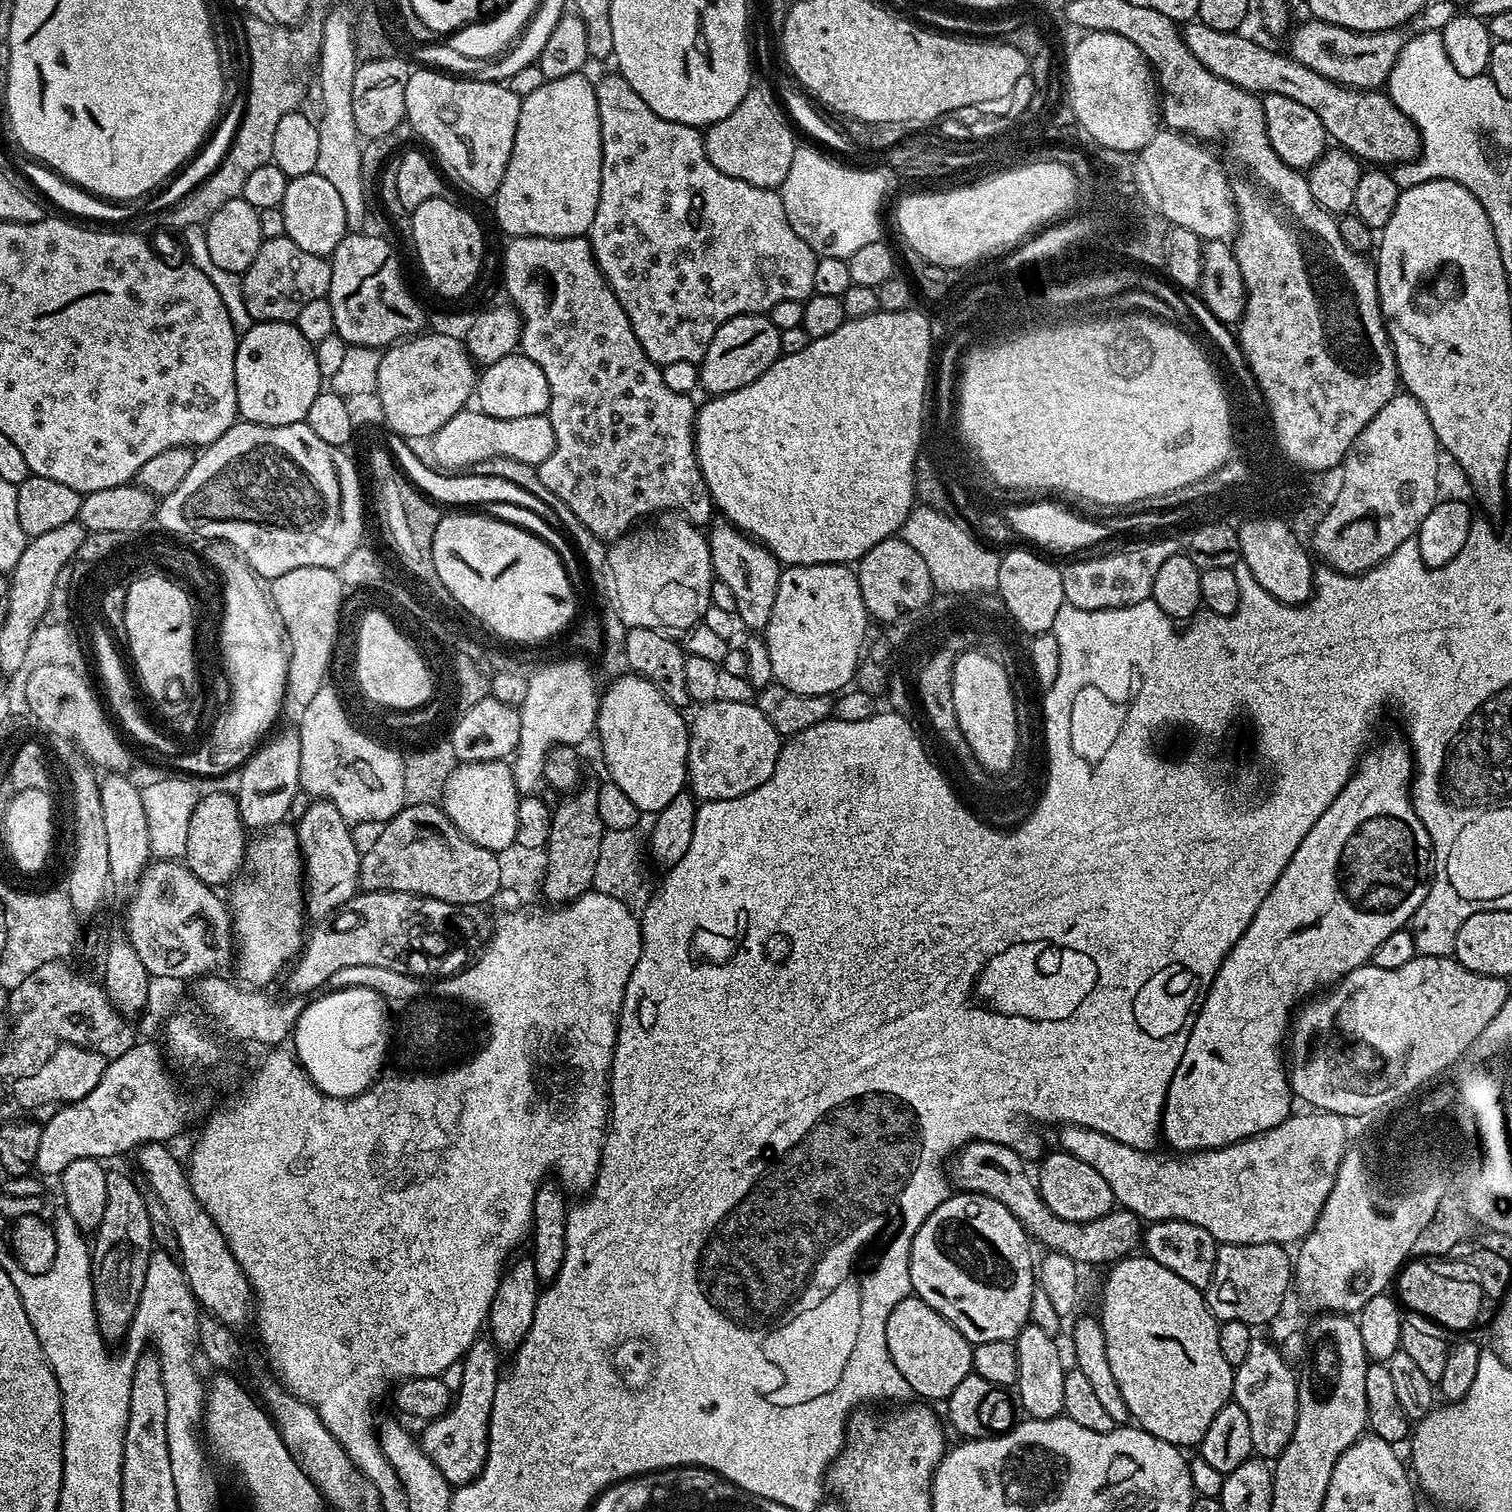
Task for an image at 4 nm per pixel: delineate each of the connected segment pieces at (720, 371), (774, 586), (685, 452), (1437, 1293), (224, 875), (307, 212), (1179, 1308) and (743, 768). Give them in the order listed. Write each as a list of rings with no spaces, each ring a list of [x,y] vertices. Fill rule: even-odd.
[[[749,314],[730,318],[718,326],[714,338],[710,338],[710,346],[706,346],[706,354],[698,365],[700,388],[708,391],[709,397],[742,390],[742,386],[750,386],[750,382],[754,382],[754,378],[764,373],[781,355],[780,332],[774,326],[771,315]]]
[[[713,523],[706,532],[715,579],[730,586],[736,603],[735,619],[740,619],[749,633],[763,633],[770,622],[770,614],[774,614],[774,598],[778,594],[782,565],[763,544],[745,536],[733,524],[719,523]]]
[[[513,236],[507,241],[508,249],[504,252],[504,288],[508,291],[511,303],[520,313],[522,321],[520,326],[519,351],[538,366],[542,366],[542,374],[546,374],[546,382],[550,386],[550,402],[548,403],[547,417],[553,427],[554,442],[553,453],[536,468],[538,478],[550,494],[562,498],[574,514],[578,514],[578,522],[586,526],[586,530],[593,532],[599,540],[613,542],[629,531],[637,522],[651,517],[653,514],[679,513],[690,523],[704,526],[713,519],[714,505],[710,490],[704,484],[700,463],[696,457],[696,414],[697,405],[692,405],[693,397],[683,392],[670,390],[660,373],[661,365],[655,364],[646,350],[642,350],[642,342],[634,334],[630,326],[630,318],[626,318],[626,310],[622,310],[622,302],[614,298],[614,290],[604,281],[602,270],[596,264],[592,253],[591,243],[584,236],[571,236],[570,238],[542,238],[541,236]]]
[[[1415,1260],[1405,1263],[1394,1281],[1394,1292],[1399,1303],[1407,1311],[1430,1318],[1445,1330],[1453,1328],[1454,1331],[1460,1332],[1456,1334],[1467,1333],[1464,1331],[1479,1318],[1480,1307],[1486,1304],[1483,1290],[1474,1281],[1468,1279],[1458,1281],[1446,1278],[1445,1275],[1438,1276],[1430,1270],[1428,1262]]]
[[[205,791],[201,795],[190,814],[190,830],[186,834],[186,854],[182,863],[192,871],[194,878],[213,886],[231,885],[241,875],[240,868],[242,872],[246,864],[246,829],[231,791]]]
[[[317,172],[291,177],[286,186],[286,198],[282,198],[279,208],[282,210],[282,218],[286,218],[284,234],[309,254],[331,257],[338,242],[342,242],[349,231],[342,197],[338,195],[338,190],[334,190],[333,184],[326,182],[326,178]]]
[[[1146,1254],[1115,1261],[1107,1272],[1098,1319],[1102,1334],[1106,1334],[1106,1362],[1110,1362],[1110,1374],[1114,1374],[1118,1390],[1122,1390],[1129,1417],[1154,1438],[1162,1438],[1162,1442],[1175,1444],[1181,1450],[1188,1450],[1191,1444],[1199,1446],[1218,1410],[1232,1400],[1234,1375],[1234,1366],[1222,1358],[1218,1347],[1220,1324],[1208,1308],[1205,1293]]]
[[[709,700],[701,703],[688,729],[687,787],[697,801],[725,800],[750,794],[770,774],[780,757],[782,737],[755,703]]]

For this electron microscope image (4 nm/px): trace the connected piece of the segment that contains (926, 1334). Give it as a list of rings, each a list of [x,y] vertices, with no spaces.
[[[918,1295],[902,1298],[886,1318],[886,1346],[888,1359],[898,1366],[902,1378],[910,1382],[913,1393],[921,1401],[947,1401],[948,1395],[967,1376],[973,1375],[973,1345],[942,1314],[938,1314]]]

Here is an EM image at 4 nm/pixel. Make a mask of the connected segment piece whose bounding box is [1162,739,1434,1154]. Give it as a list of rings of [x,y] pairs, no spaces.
[[[1403,739],[1400,740],[1388,740],[1385,744],[1378,745],[1377,748],[1375,746],[1369,747],[1361,755],[1355,772],[1346,782],[1346,786],[1342,786],[1338,798],[1334,798],[1334,802],[1330,802],[1330,806],[1326,806],[1322,818],[1318,818],[1318,822],[1314,822],[1314,826],[1310,826],[1310,834],[1306,834],[1306,838],[1302,838],[1298,850],[1294,850],[1294,858],[1290,858],[1286,870],[1282,870],[1278,882],[1274,882],[1270,894],[1266,894],[1262,906],[1258,906],[1250,926],[1246,926],[1242,938],[1238,938],[1238,942],[1222,962],[1222,966],[1202,1002],[1198,1018],[1190,1030],[1188,1052],[1182,1054],[1180,1072],[1176,1072],[1176,1076],[1169,1086],[1169,1093],[1165,1096],[1162,1140],[1165,1140],[1177,1153],[1187,1154],[1203,1152],[1210,1148],[1225,1148],[1228,1144],[1236,1144],[1240,1140],[1260,1136],[1263,1132],[1268,1132],[1274,1126],[1278,1126],[1282,1121],[1288,1119],[1293,1111],[1294,1097],[1291,1088],[1288,1086],[1284,1051],[1286,1037],[1289,1035],[1290,1025],[1294,1019],[1294,1009],[1305,998],[1319,993],[1322,986],[1335,985],[1336,981],[1341,980],[1350,970],[1361,968],[1363,964],[1369,963],[1374,950],[1378,950],[1381,942],[1390,938],[1390,934],[1401,931],[1411,921],[1412,915],[1418,910],[1418,906],[1422,906],[1422,902],[1428,893],[1430,877],[1434,871],[1432,843],[1430,842],[1430,834],[1426,834],[1426,826],[1422,826],[1422,822],[1412,805],[1410,789],[1414,775],[1414,761],[1409,745]]]

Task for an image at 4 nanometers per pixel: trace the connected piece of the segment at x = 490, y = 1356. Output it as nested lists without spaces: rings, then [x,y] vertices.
[[[482,1334],[470,1346],[461,1364],[464,1368],[462,1384],[447,1413],[423,1425],[421,1447],[454,1488],[469,1484],[480,1475],[488,1457],[490,1414],[493,1413],[494,1395],[502,1375],[502,1359],[491,1337]]]

